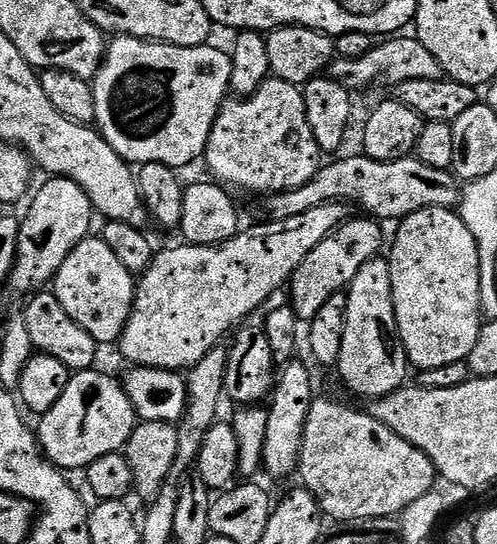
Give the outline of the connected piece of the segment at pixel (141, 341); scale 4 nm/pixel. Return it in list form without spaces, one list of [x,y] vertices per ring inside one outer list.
[[[330,201],[321,207],[313,207],[313,211],[293,215],[293,219],[264,220],[264,225],[255,225],[252,229],[244,228],[220,245],[178,243],[172,249],[160,248],[150,267],[138,278],[133,311],[117,342],[117,349],[123,352],[125,360],[131,361],[127,363],[132,366],[191,370],[222,342],[219,340],[227,332],[230,334],[236,327],[242,326],[254,309],[261,308],[282,285],[284,288],[290,282],[297,267],[301,267],[305,255],[309,255],[309,251],[313,251],[313,247],[317,247],[321,239],[335,232],[338,225],[348,220],[347,209],[348,206],[342,201]]]

